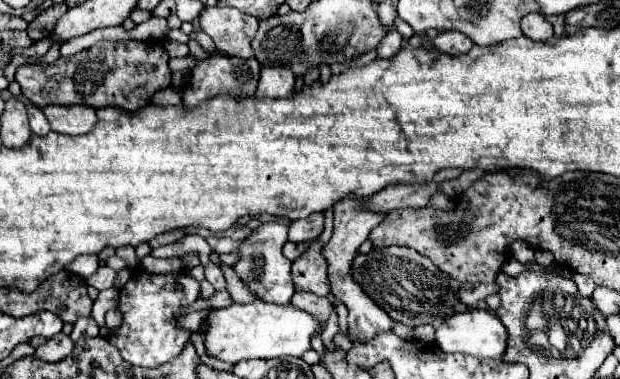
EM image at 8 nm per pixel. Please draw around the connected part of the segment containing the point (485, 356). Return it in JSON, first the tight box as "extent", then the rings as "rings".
{"extent":[435,310,507,360],"rings":[[[471,310],[447,318],[435,334],[437,346],[447,354],[467,354],[479,360],[503,360],[507,350],[507,328],[487,310]]]}

